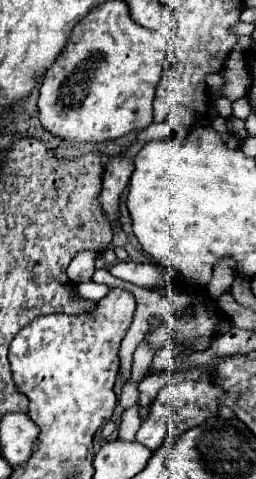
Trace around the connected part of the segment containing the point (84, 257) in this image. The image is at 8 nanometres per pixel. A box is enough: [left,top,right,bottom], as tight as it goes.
[68,251,94,283]

